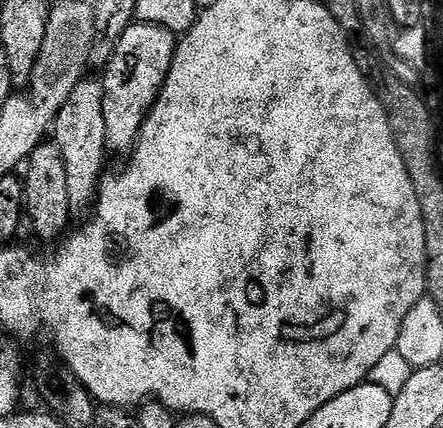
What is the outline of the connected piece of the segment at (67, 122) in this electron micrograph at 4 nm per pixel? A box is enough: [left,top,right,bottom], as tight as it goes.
[53,78,109,206]

